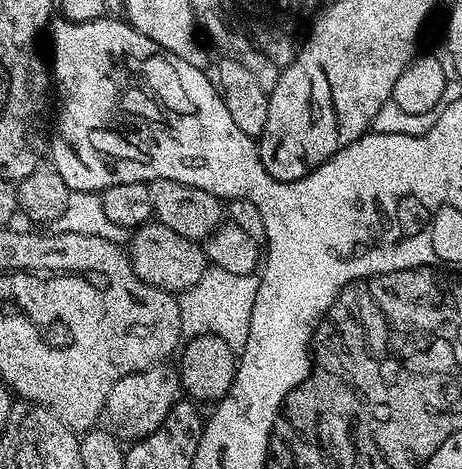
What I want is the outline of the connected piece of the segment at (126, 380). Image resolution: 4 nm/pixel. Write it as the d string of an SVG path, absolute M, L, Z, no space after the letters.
M169 364L149 367L124 375L111 386L103 413L106 425L123 442L136 442L158 429L177 403L180 391L180 373Z

